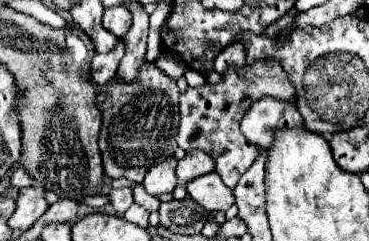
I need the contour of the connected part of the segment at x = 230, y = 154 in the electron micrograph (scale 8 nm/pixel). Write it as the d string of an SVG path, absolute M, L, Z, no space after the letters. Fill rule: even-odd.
M258 60L252 66L228 68L220 84L204 84L202 88L188 88L180 96L180 130L178 146L184 150L200 148L208 152L216 162L216 172L228 188L236 188L240 176L254 164L258 146L248 142L240 132L240 120L248 108L262 96L272 96L280 102L294 102L296 90L288 80L288 74L274 60Z

